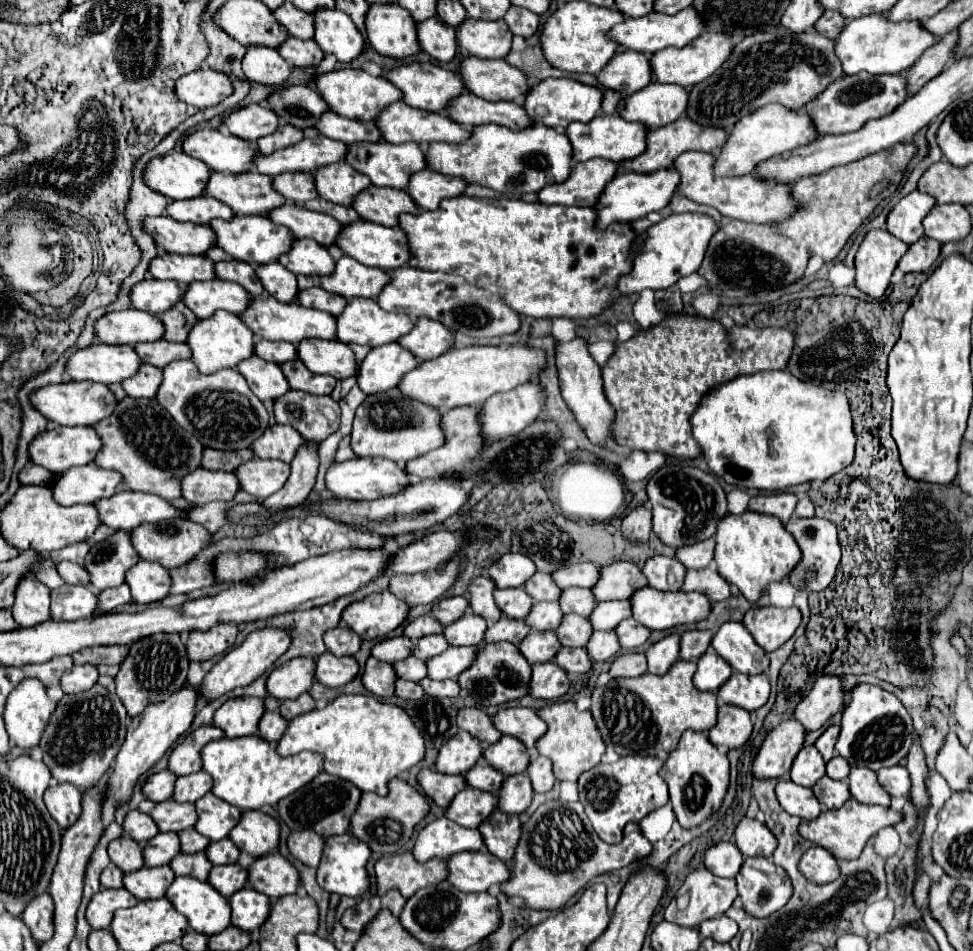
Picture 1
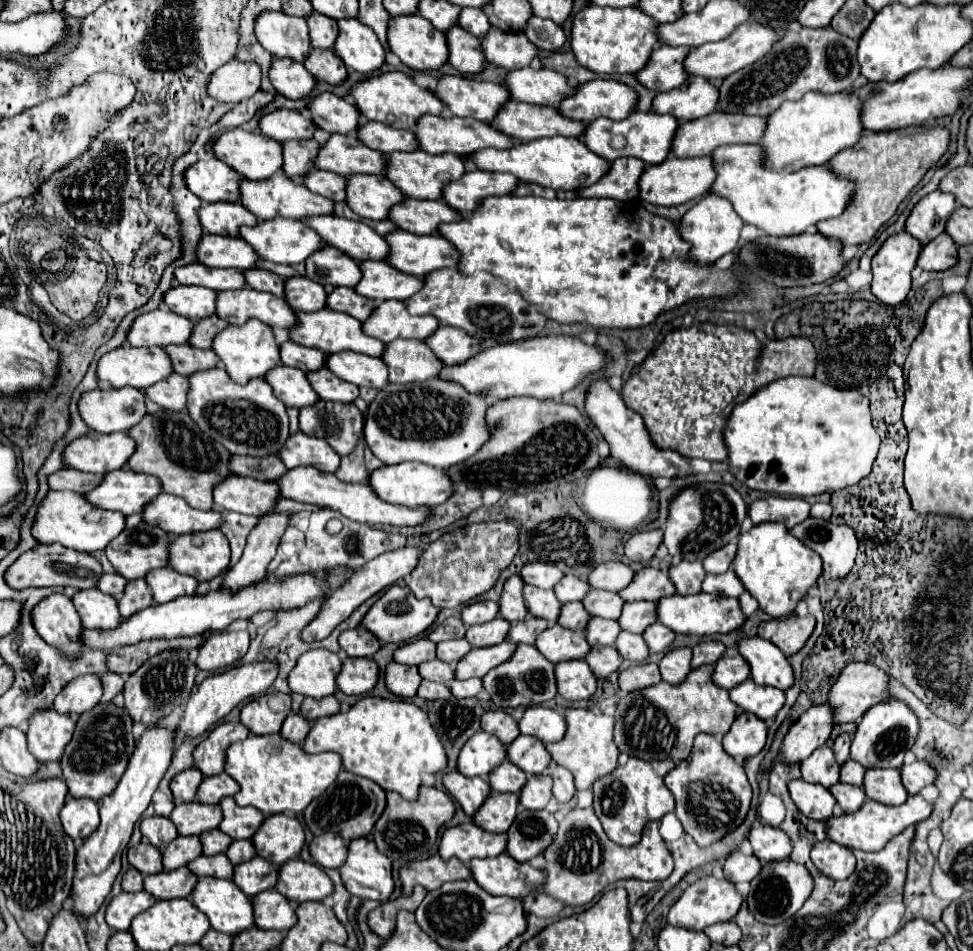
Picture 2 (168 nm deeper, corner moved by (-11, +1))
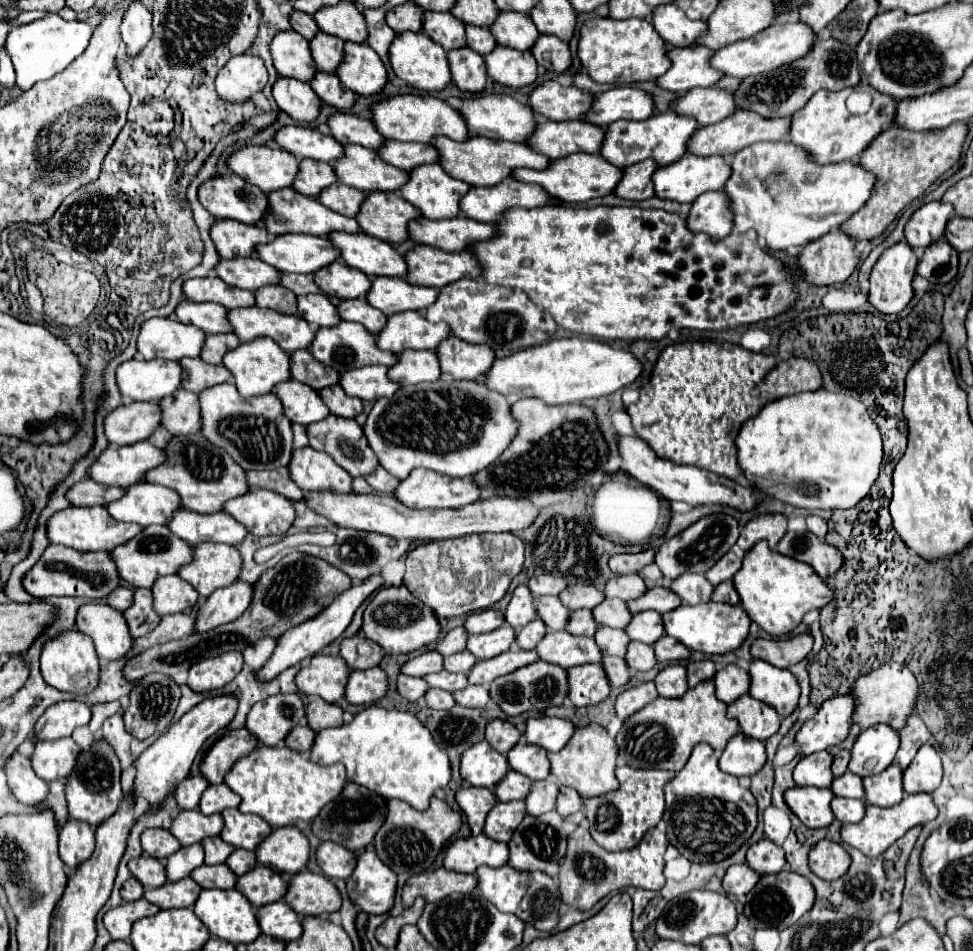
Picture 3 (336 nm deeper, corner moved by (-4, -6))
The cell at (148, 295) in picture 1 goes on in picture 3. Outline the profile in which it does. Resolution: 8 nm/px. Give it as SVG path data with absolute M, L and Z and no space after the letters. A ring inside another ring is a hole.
M183 300L177 308L175 308L175 316L177 320L185 322L185 324L193 324L197 328L201 328L205 334L221 334L225 330L231 332L231 326L225 318L225 306L215 304L215 302L191 302L191 300Z

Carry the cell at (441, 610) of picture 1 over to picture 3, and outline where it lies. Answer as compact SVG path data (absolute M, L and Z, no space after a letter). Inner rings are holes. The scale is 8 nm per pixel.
M487 608L487 610L481 610L481 612L473 612L467 616L465 620L465 630L467 632L491 632L495 628L499 628L503 624L503 612L499 610L493 610L493 608Z

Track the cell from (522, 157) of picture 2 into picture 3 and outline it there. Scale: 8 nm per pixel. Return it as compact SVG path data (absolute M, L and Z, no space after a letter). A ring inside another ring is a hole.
M569 154L557 160L551 160L551 164L545 170L525 170L525 168L517 168L511 174L515 180L519 182L527 182L527 184L539 184L547 194L557 196L563 202L583 202L589 198L597 198L597 196L607 196L613 192L613 188L617 186L617 182L621 180L621 170L613 164L609 164L607 160L603 160L599 154Z

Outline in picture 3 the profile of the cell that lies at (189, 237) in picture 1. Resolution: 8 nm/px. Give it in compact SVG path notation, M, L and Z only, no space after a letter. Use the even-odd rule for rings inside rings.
M237 256L231 260L221 258L213 270L229 286L245 288L251 292L261 286L279 282L279 272L273 266L259 260L257 256L247 256L247 258Z

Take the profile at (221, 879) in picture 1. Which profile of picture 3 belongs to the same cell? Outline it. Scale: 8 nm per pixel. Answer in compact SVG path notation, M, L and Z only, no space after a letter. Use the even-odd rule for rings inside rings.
M257 864L253 870L239 876L235 888L251 902L253 908L261 908L285 896L287 880L283 880L279 872Z

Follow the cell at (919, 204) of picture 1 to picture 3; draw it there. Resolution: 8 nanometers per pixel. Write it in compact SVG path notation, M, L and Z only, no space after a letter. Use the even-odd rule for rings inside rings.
M929 202L921 206L905 224L905 240L911 248L927 248L931 242L937 242L947 226L947 220L953 216L953 206L943 202Z

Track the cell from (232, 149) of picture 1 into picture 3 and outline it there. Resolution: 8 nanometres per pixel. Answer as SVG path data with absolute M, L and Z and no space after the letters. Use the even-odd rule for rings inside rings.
M241 146L227 158L227 168L233 174L253 182L265 194L291 186L297 166L299 160L293 154L267 146Z

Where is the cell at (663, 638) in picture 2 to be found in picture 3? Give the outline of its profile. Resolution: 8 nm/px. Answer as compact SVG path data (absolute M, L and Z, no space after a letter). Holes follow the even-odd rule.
M667 634L661 636L653 644L653 648L655 648L655 656L657 656L659 662L675 662L675 660L689 658L689 654L691 654L681 642L677 642L675 638L669 638Z

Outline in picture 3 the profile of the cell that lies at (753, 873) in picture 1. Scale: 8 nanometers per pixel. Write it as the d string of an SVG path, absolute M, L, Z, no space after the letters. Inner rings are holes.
M779 872L779 874L765 874L759 878L757 886L745 896L743 914L755 924L757 930L761 928L775 928L785 930L793 926L805 912L811 910L815 902L815 890L807 878L795 872Z

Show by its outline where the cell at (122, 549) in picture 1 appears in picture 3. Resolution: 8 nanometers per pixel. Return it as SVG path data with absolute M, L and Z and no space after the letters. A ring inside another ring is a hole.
M147 526L143 528L141 534L137 534L129 542L113 548L109 556L113 558L119 576L127 580L133 588L151 588L159 576L175 574L185 562L189 562L191 552L193 548L185 540L171 534L165 526Z

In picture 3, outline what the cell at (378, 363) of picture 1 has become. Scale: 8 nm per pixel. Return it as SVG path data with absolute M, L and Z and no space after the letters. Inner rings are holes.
M405 350L389 368L389 380L409 386L419 382L435 382L441 376L435 350Z

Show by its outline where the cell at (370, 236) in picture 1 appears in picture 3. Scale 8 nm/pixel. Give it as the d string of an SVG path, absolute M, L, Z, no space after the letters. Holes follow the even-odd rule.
M415 246L405 256L407 274L405 280L417 286L433 286L443 288L449 282L461 278L477 278L479 266L469 250L461 252L445 252L431 246Z

